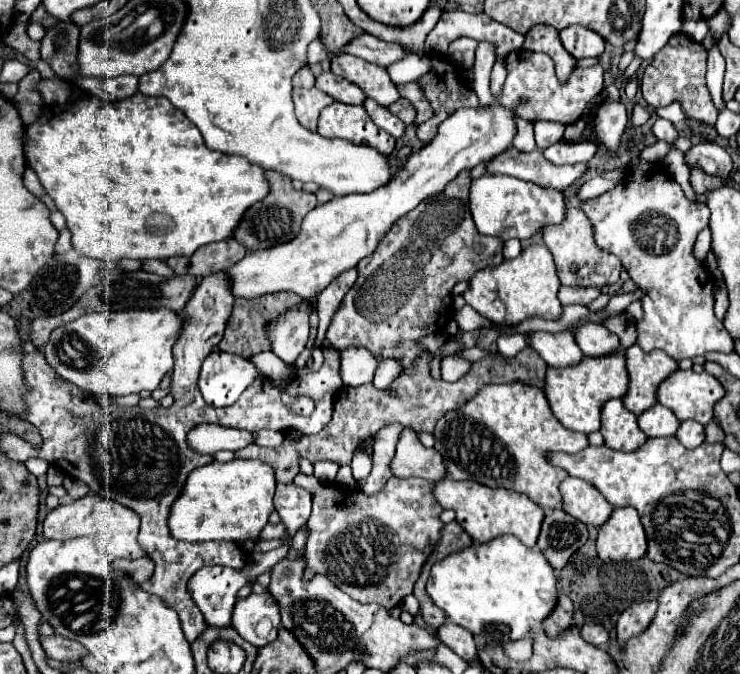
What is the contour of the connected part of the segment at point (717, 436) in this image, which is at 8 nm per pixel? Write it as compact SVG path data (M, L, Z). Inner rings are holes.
M714 421L705 425L705 443L722 442L724 437L724 431Z

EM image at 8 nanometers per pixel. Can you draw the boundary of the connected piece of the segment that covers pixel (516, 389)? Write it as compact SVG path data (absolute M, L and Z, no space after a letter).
M521 383L485 385L461 409L439 419L433 435L437 437L435 449L443 457L451 479L475 479L493 489L505 487L525 493L545 511L563 507L559 483L567 477L567 471L551 465L547 455L579 453L589 445L587 435L559 425L543 391Z

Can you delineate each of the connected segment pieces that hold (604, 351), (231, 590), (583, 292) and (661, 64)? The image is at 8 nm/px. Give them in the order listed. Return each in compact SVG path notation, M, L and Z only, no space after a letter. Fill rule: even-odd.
M595 323L581 325L575 331L575 339L577 339L577 345L583 349L583 353L589 357L605 357L605 355L613 355L619 349L623 349L615 333Z
M283 543L279 549L275 551L269 551L269 553L253 553L253 559L241 569L241 571L235 571L231 567L203 567L199 569L199 573L195 573L189 581L189 593L191 597L195 599L197 607L201 609L201 613L205 615L205 621L213 627L229 627L231 625L231 613L233 613L233 605L235 605L235 595L237 591L251 579L251 577L257 577L261 573L267 573L277 561L285 559L289 553L289 543Z
M561 285L561 291L559 291L559 301L562 307L569 304L581 304L587 305L591 303L593 299L597 299L601 295L599 289L595 287L587 287L587 289L573 289L573 287L567 287Z
M681 33L672 35L667 44L656 53L645 73L643 73L643 99L653 107L667 107L673 101L681 103L681 109L689 119L697 119L709 125L715 125L717 121L717 109L711 101L709 89L705 85L705 63L707 63L707 51L703 45L695 43L686 36L686 45L680 43Z

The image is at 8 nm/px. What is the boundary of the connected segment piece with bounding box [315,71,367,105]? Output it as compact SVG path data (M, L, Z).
M331 71L321 73L317 77L317 85L315 87L321 89L323 93L331 95L335 101L349 103L349 105L363 105L363 101L367 99L367 95L355 83L351 83L351 81L343 79L343 77L337 77Z

